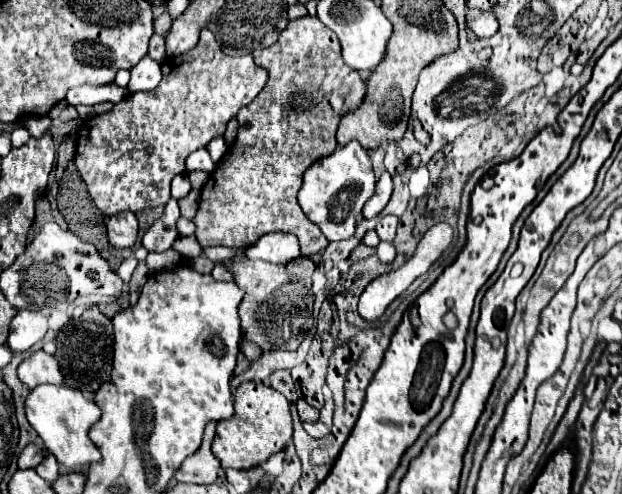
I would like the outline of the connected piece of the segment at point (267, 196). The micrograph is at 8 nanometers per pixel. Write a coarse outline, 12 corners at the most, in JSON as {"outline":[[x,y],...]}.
{"outline":[[318,18],[254,52],[268,72],[202,188],[206,246],[328,240],[298,206],[366,82]]}

